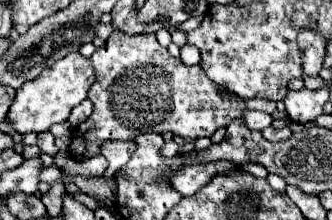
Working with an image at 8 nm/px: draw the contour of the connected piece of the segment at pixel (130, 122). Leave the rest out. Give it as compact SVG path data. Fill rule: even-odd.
M115 30L105 46L95 50L91 60L97 80L89 90L89 100L95 108L71 134L69 154L77 162L99 154L105 140L133 140L141 134L139 128L149 128L149 132L157 134L173 132L195 140L199 136L213 136L215 130L227 128L233 120L241 120L245 110L261 110L267 114L277 110L273 100L249 100L231 92L223 96L219 86L207 78L201 66L185 66L179 58L173 58L167 48L159 46L155 34L127 36L121 30Z

